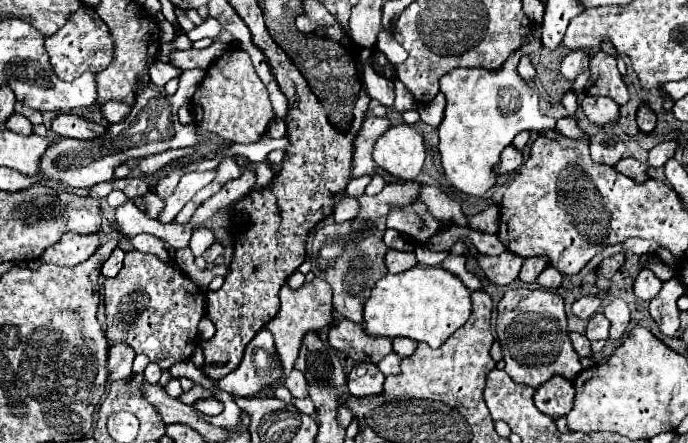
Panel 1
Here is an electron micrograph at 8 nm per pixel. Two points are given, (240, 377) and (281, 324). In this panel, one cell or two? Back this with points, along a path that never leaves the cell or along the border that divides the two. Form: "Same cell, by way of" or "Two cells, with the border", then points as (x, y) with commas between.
Two cells, with the border (251, 397), (266, 385), (272, 384), (282, 377), (282, 363), (280, 363), (280, 359), (276, 355), (273, 335), (263, 328)

